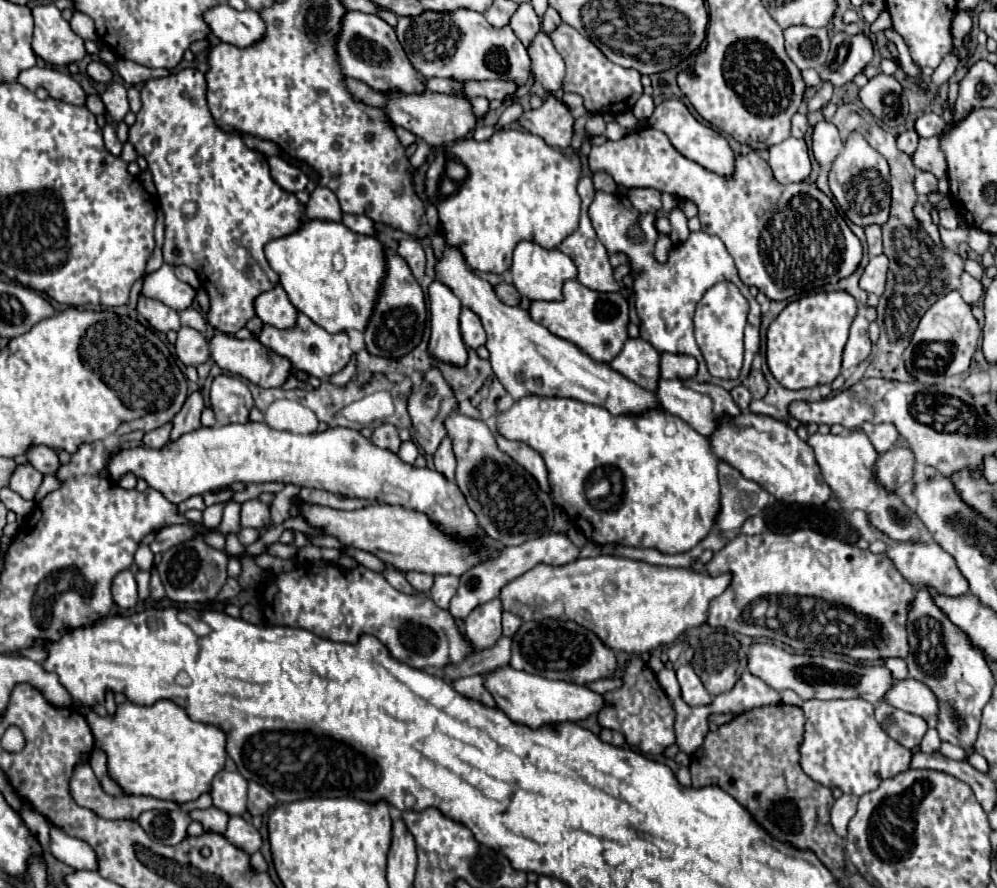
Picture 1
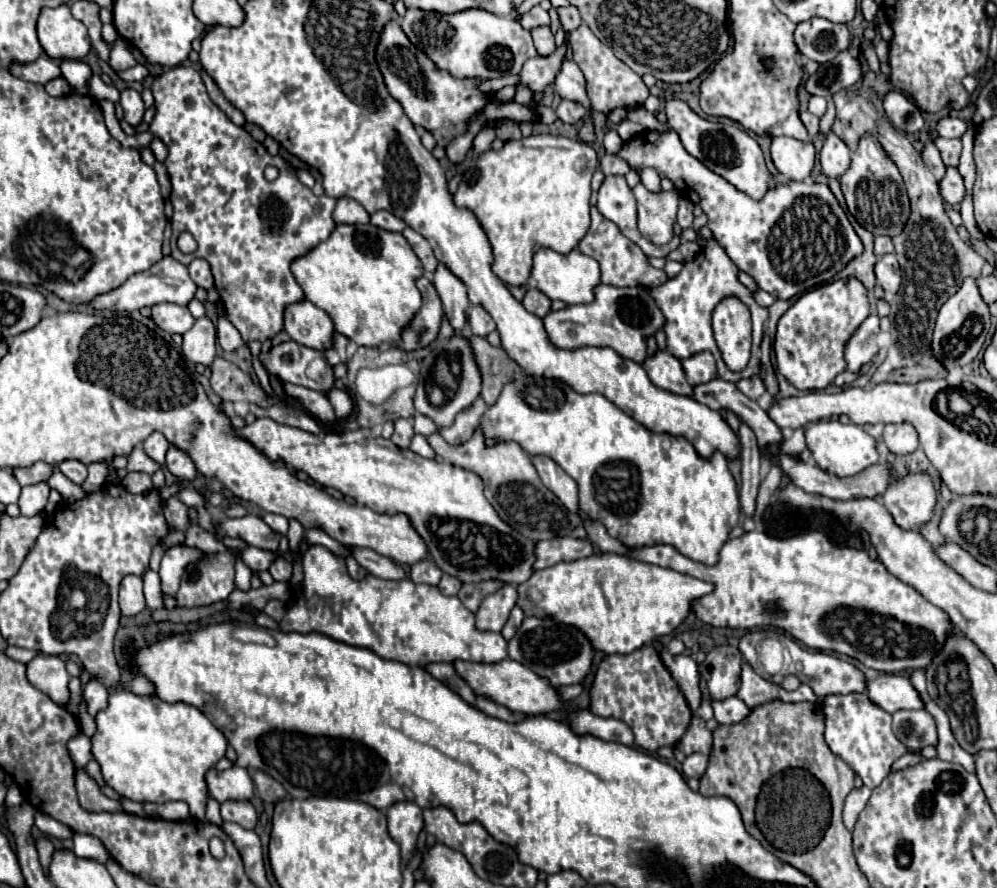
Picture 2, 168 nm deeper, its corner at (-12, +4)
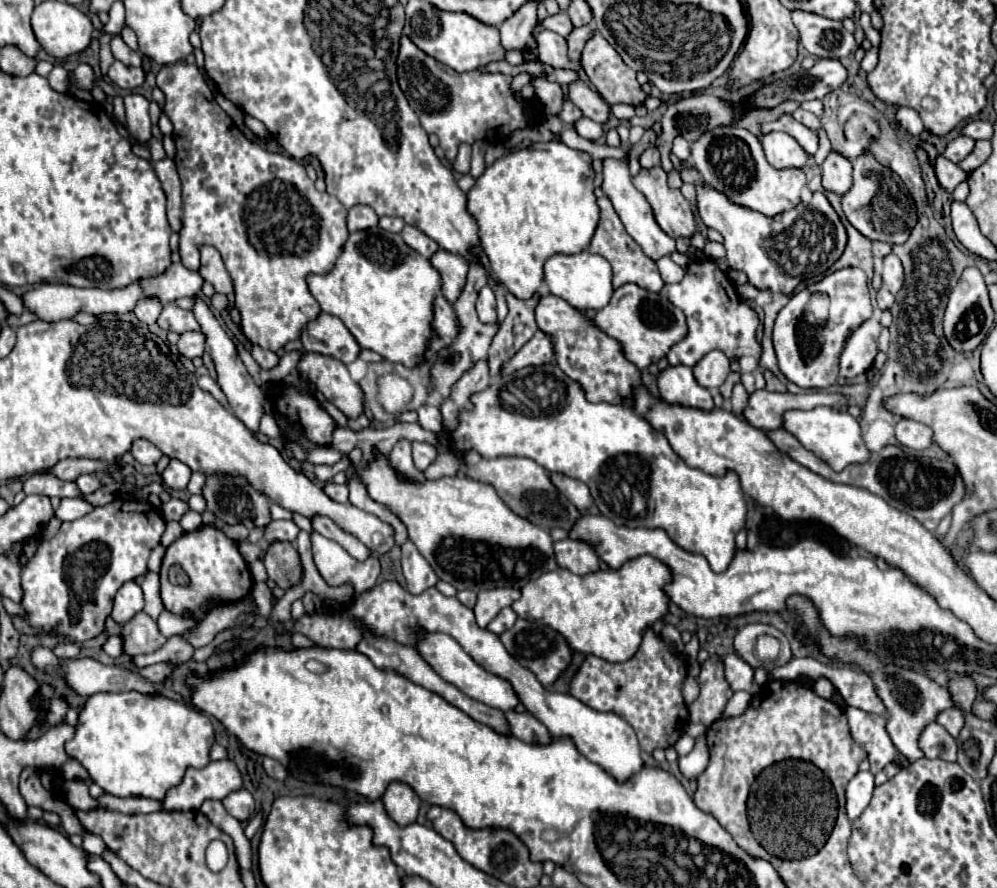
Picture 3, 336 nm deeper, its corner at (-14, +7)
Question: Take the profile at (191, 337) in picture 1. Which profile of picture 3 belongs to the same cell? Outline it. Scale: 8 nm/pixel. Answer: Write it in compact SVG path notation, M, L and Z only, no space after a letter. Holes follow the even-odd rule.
M187 331L181 335L179 343L179 353L187 359L195 359L195 357L203 357L205 353L205 333L203 331Z

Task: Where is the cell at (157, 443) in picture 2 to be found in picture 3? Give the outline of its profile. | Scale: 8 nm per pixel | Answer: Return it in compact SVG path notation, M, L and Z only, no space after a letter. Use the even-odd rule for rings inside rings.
M135 441L135 445L131 447L131 453L143 465L155 465L163 457L161 449L155 447L151 441Z

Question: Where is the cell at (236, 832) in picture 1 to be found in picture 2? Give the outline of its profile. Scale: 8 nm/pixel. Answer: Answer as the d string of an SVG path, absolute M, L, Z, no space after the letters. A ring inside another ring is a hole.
M227 800L221 804L221 816L223 820L229 820L229 822L235 820L239 826L247 830L253 830L257 824L257 814L249 800Z

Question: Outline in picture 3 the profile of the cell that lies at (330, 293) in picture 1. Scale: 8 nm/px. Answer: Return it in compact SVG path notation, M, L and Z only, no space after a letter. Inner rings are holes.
M379 227L349 233L333 269L325 275L307 275L307 285L321 311L339 317L363 349L371 349L383 359L403 363L405 367L417 365L423 359L427 343L433 337L431 305L435 295L439 293L441 277L425 257L419 257L419 253L415 253L415 249L411 249L401 239L401 235L389 233Z

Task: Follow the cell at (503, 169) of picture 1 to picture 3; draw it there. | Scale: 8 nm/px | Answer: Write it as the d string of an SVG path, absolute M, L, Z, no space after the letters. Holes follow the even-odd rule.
M561 141L541 143L541 149L527 147L511 151L499 157L489 165L481 177L475 179L475 185L467 193L467 211L475 217L479 225L481 247L491 261L491 269L497 279L519 299L529 299L541 279L543 263L557 253L581 253L587 249L595 225L599 221L599 207L593 193L593 167L591 155L567 147Z

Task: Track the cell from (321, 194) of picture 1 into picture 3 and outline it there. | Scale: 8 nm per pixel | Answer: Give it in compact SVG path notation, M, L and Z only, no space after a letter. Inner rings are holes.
M355 205L355 207L347 209L347 227L349 227L349 231L375 227L377 221L379 221L379 217L369 205Z

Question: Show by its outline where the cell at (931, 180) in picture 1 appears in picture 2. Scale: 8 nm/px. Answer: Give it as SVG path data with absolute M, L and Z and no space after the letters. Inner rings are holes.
M947 168L947 174L945 174L945 178L941 180L939 186L941 186L941 196L949 204L959 204L963 200L963 196L965 196L963 178L961 178L957 168Z

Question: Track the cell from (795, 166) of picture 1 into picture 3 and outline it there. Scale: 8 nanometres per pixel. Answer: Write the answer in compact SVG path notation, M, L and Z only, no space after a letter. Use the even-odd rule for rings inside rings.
M767 133L763 137L763 149L767 155L767 161L775 167L775 169L803 169L807 163L807 153L803 151L803 147L787 133Z

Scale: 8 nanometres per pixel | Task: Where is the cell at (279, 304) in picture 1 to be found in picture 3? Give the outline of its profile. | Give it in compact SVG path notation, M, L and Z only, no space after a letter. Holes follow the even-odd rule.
M319 313L317 319L305 325L301 333L301 343L305 351L331 355L345 365L353 363L361 351L359 343L343 325L343 321L329 313Z

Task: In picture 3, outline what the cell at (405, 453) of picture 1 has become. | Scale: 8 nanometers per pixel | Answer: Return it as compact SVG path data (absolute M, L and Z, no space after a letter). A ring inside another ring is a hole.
M417 441L413 443L413 461L419 471L425 471L431 465L431 461L435 459L435 455L437 455L437 449L433 445L417 443Z

